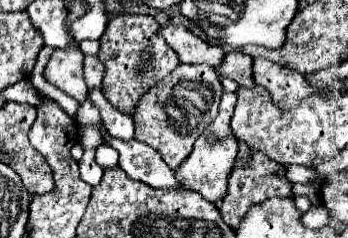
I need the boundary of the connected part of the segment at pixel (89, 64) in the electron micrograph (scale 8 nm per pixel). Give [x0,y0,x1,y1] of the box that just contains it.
[84,55,104,87]

